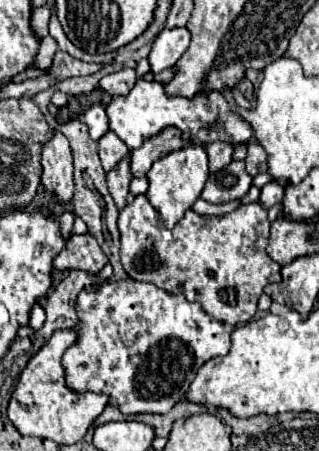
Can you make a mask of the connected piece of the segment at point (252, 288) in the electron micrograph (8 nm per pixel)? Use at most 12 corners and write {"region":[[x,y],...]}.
{"region":[[145,196],[117,220],[133,280],[249,322],[281,266],[267,210],[161,226]]}

